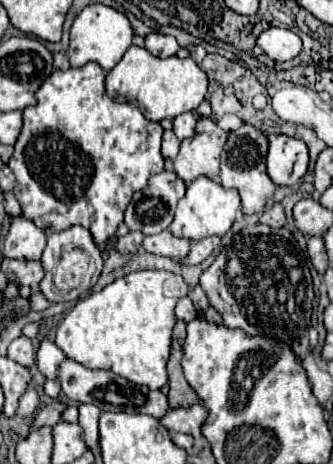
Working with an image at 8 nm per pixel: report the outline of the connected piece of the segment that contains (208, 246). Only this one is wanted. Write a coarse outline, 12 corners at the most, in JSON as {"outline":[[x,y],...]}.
{"outline":[[203,238],[191,244],[183,264],[201,264],[221,244],[221,238]]}

